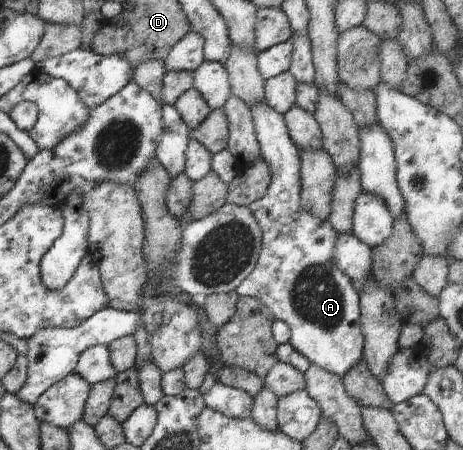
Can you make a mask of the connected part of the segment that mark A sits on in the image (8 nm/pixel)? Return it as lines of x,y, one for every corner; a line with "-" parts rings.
266,102
257,103
251,108
261,156
268,163
271,181
267,193
252,202
249,209
262,231
263,245
250,276
235,290
240,297
257,298
276,320
284,321
291,330
289,343
303,354
312,365
344,378
353,364
356,364
364,350
364,335
359,321
361,308
359,294
352,281
338,268
335,260
335,236
337,232
328,220
315,217
300,205
301,199
301,162
297,146
292,142
284,115
276,112

